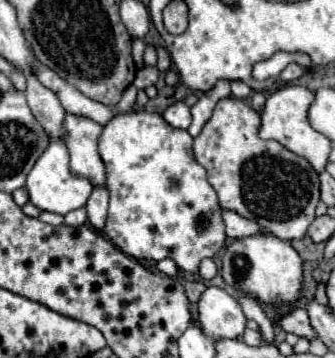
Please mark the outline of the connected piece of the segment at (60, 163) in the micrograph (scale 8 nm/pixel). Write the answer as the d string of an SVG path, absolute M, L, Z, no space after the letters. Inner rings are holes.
M52 141L48 145L48 149L44 151L44 155L36 161L34 169L30 171L28 181L26 181L26 189L30 193L30 203L34 203L38 209L66 215L68 211L84 207L94 187L92 187L92 183L88 179L78 177L78 175L74 175L70 171L66 145L62 141Z

